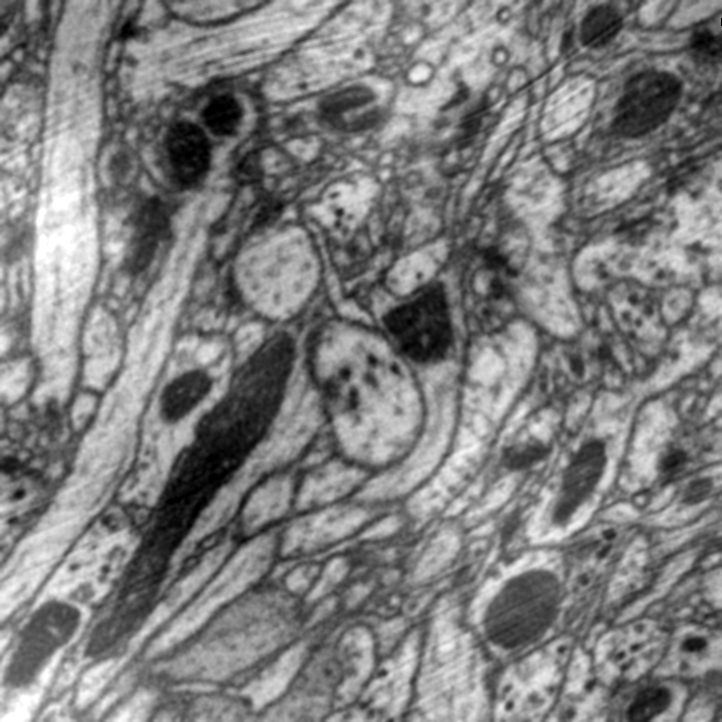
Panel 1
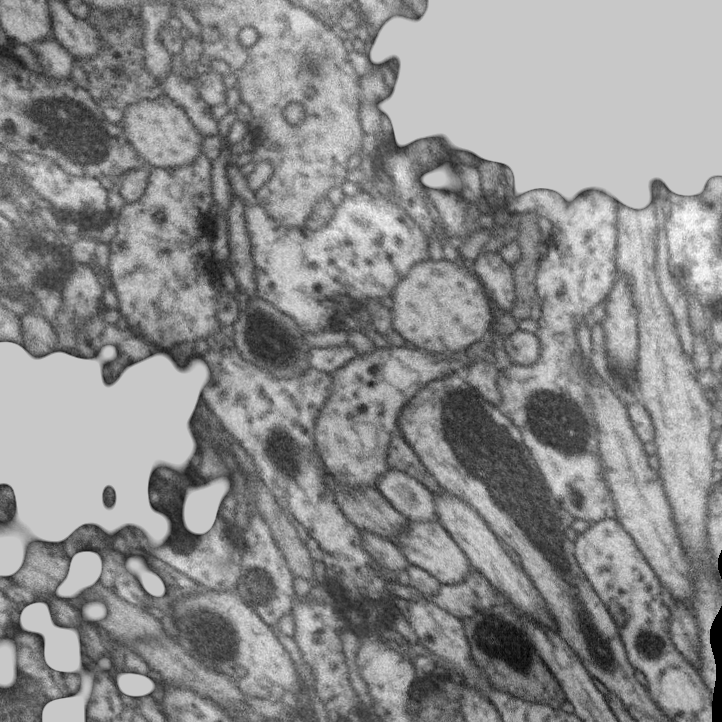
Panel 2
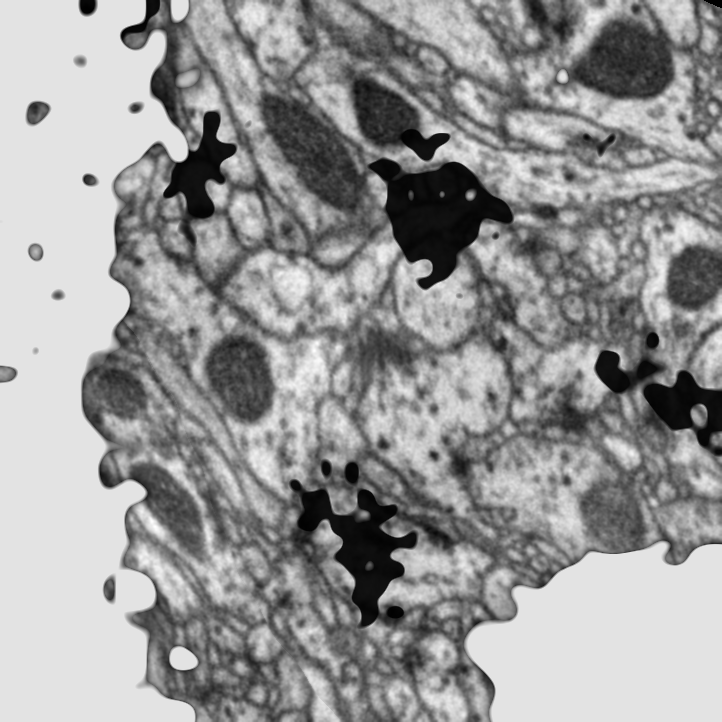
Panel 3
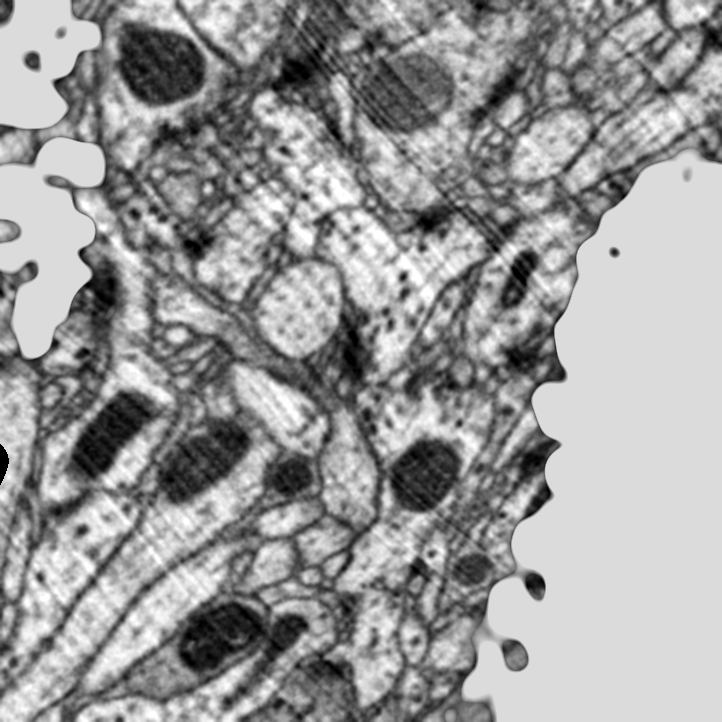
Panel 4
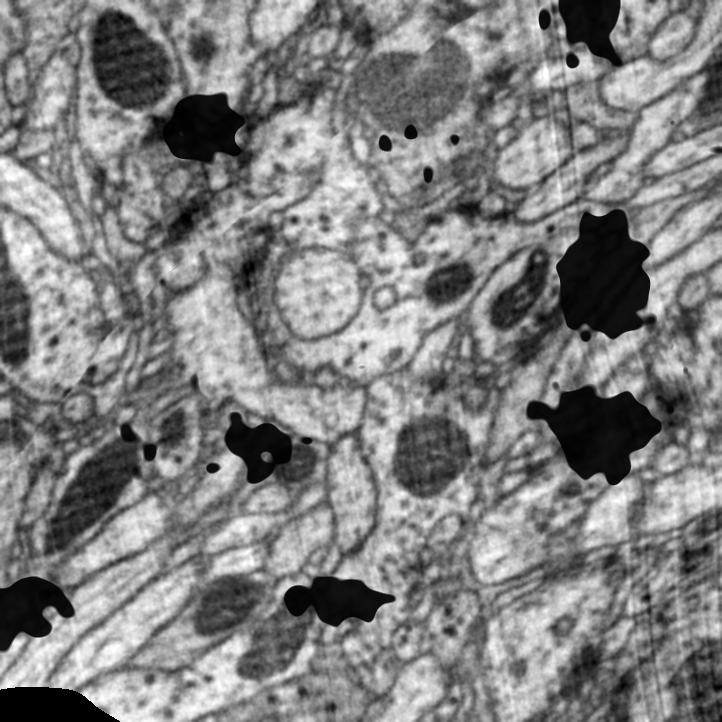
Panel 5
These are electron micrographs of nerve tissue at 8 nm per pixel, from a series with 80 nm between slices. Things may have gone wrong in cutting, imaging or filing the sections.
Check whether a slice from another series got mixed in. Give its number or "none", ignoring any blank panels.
none

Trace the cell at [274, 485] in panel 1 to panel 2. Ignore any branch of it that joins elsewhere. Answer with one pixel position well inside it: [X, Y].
[470, 533]

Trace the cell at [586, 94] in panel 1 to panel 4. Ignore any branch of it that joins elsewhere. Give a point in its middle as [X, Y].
[548, 147]

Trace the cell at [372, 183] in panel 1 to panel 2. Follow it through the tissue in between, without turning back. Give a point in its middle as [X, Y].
[315, 277]

